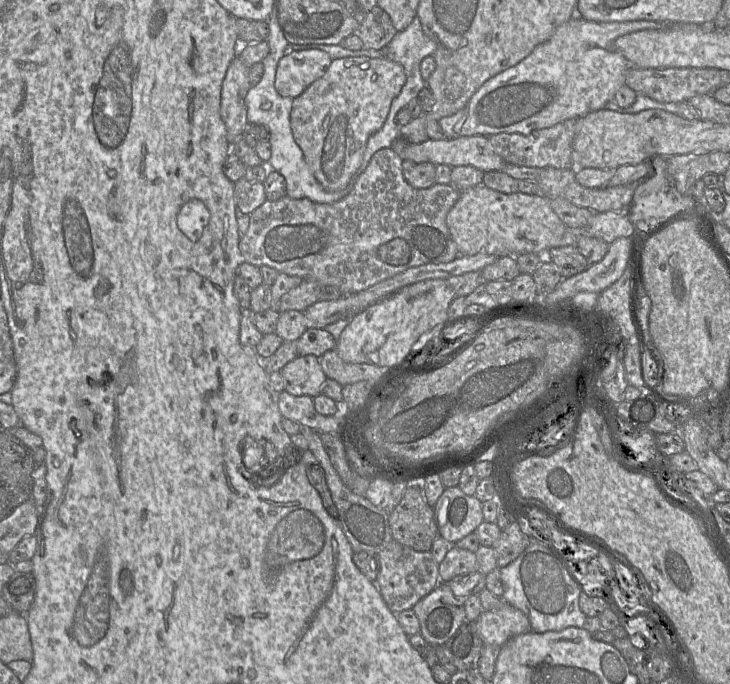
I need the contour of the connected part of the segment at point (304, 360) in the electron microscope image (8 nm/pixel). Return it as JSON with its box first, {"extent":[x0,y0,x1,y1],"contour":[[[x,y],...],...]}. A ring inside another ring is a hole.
{"extent":[281,355,328,397],"contour":[[[314,355],[297,356],[281,370],[285,379],[285,391],[294,396],[316,397],[328,379],[319,357]]]}

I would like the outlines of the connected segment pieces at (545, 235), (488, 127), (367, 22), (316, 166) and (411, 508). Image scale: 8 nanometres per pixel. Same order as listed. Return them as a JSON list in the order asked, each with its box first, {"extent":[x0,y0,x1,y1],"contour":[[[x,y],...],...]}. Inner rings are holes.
[{"extent":[446,184,577,258],"contour":[[[484,184],[459,190],[460,197],[446,217],[459,255],[485,253],[498,258],[523,253],[544,255],[551,248],[576,245],[577,237],[557,216],[544,196],[521,192],[506,194]]]},{"extent":[438,18,672,139],"contour":[[[571,18],[515,66],[487,80],[468,104],[454,115],[438,120],[448,139],[498,133],[530,134],[571,118],[604,109],[625,85],[629,61],[614,47],[615,40],[640,30],[672,26],[651,20],[594,22]]]},{"extent":[356,5,397,50],"contour":[[[379,5],[371,9],[356,30],[364,47],[374,50],[384,49],[397,33],[389,14]]]},{"extent":[290,57,405,191],"contour":[[[386,57],[337,58],[333,59],[325,75],[293,99],[290,115],[293,137],[315,178],[326,191],[339,191],[349,184],[362,163],[369,137],[383,126],[393,99],[399,95],[405,82],[402,65]]]},{"extent":[389,487,439,552],"contour":[[[407,487],[399,504],[389,515],[389,526],[393,540],[419,552],[427,552],[439,536],[434,509],[427,503],[424,488]]]}]

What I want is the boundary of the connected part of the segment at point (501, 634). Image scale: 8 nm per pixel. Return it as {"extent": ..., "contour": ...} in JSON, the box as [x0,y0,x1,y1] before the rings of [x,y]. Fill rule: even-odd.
{"extent":[475,603,532,646],"contour":[[[509,603],[499,609],[482,611],[475,621],[483,644],[503,646],[509,639],[532,631],[529,619]]]}

